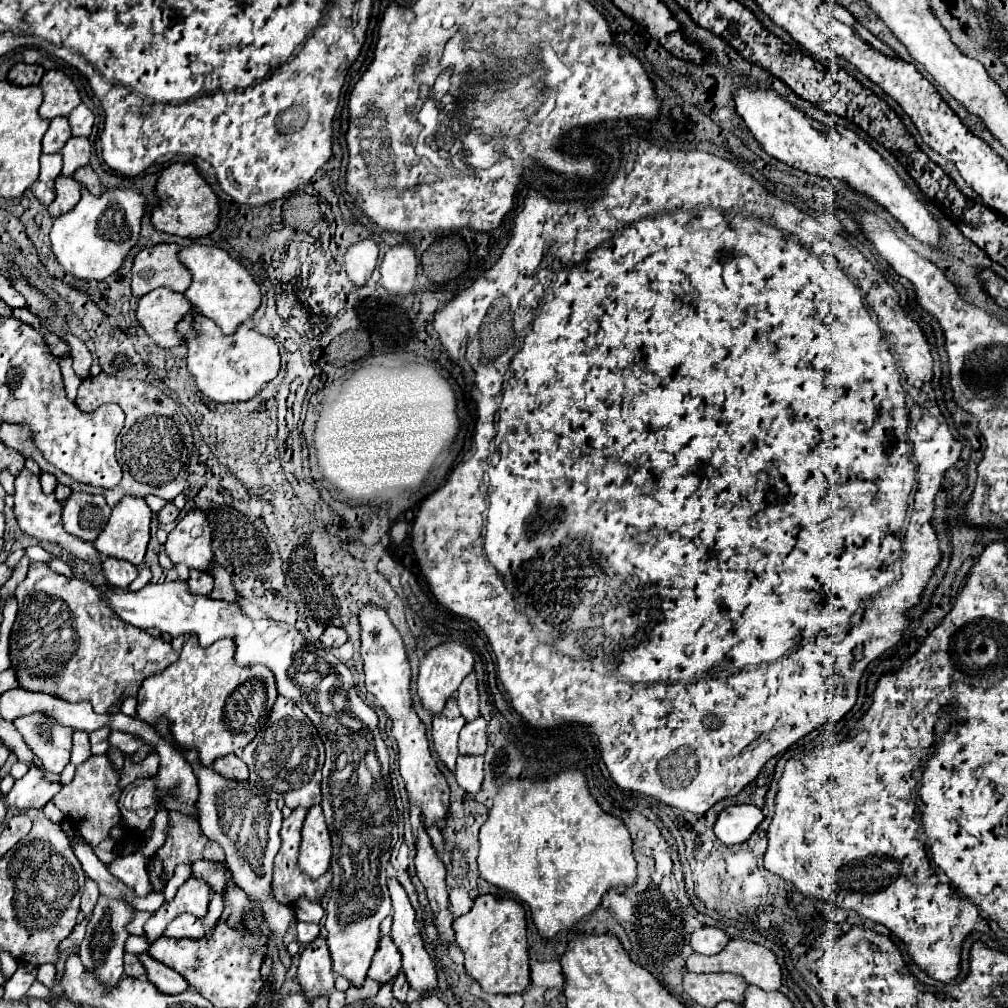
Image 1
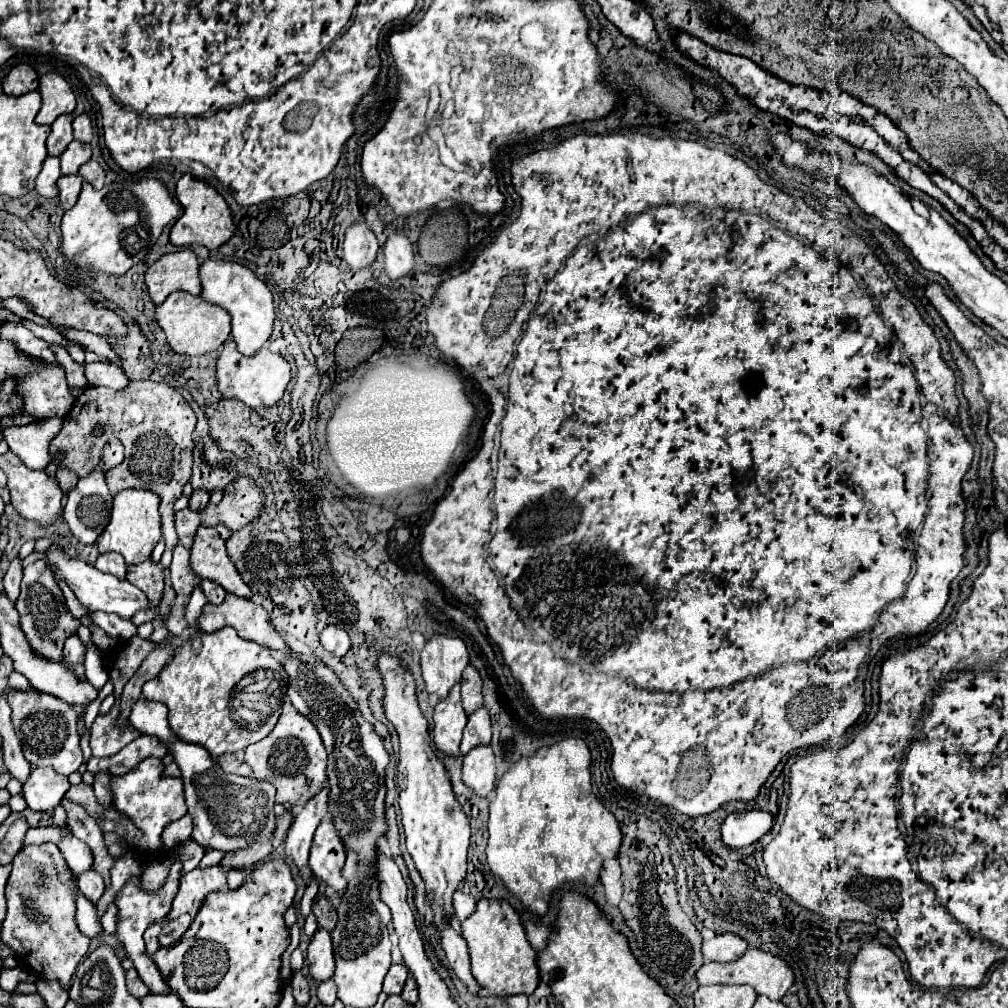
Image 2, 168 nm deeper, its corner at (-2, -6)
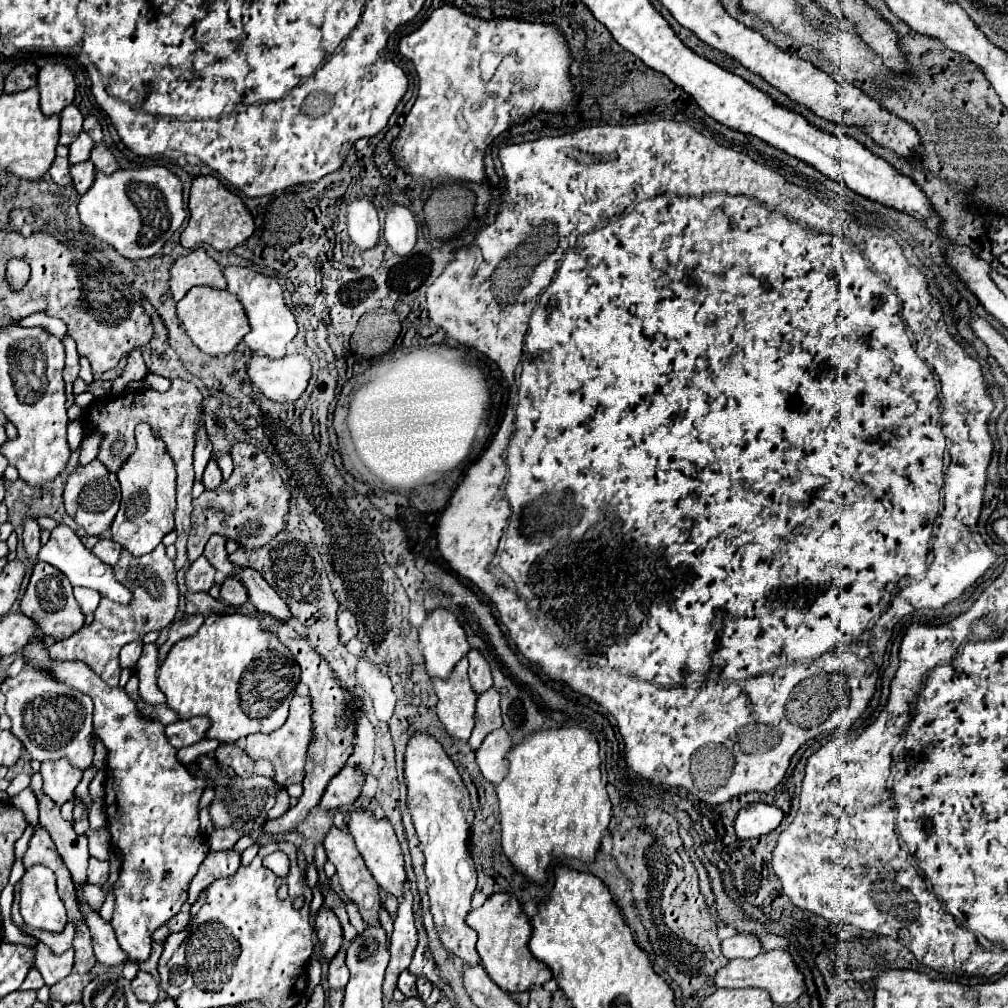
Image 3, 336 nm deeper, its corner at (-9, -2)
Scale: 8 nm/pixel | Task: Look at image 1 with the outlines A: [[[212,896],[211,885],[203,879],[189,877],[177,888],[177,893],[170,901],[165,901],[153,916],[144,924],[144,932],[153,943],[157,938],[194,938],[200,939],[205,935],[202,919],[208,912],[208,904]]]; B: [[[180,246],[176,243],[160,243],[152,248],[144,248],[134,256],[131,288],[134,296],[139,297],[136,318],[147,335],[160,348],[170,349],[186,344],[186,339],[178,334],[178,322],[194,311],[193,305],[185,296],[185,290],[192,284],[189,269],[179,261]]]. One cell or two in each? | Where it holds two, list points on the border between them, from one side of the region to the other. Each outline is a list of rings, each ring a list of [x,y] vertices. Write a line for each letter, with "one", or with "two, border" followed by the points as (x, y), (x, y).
A: two, border (201, 919), (192, 913), (180, 913), (166, 926), (162, 932), (163, 935)
B: two, border (184, 293), (170, 287), (159, 286), (145, 293), (141, 298)

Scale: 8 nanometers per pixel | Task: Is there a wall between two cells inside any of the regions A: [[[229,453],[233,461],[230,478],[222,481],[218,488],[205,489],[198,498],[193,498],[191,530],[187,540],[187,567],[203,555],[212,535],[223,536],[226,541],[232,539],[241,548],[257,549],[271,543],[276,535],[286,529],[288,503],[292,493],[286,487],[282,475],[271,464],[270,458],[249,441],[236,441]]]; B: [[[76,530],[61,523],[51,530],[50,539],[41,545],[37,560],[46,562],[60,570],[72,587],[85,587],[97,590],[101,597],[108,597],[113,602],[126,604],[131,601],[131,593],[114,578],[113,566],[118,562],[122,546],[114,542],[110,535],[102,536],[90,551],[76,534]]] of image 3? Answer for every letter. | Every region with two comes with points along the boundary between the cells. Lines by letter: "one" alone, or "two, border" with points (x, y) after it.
A: one
B: two, border (90, 551), (101, 559), (112, 567)

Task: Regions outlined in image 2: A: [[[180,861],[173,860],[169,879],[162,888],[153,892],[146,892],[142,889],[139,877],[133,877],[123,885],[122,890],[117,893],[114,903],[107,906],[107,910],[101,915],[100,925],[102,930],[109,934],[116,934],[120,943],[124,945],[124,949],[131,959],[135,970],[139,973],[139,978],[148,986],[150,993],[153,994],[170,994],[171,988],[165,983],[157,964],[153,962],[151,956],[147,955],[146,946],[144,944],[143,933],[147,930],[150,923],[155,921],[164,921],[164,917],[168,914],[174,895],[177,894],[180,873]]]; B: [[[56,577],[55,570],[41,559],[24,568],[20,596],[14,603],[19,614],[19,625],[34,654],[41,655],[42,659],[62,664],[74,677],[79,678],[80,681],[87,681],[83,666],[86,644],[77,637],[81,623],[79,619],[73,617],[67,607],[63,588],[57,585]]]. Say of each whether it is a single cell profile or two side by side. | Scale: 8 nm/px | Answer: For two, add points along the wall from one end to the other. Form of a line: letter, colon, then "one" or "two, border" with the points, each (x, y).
A: two, border (114, 902), (118, 910), (116, 933)
B: two, border (76, 635), (72, 635), (63, 644), (62, 654), (71, 663), (82, 663)

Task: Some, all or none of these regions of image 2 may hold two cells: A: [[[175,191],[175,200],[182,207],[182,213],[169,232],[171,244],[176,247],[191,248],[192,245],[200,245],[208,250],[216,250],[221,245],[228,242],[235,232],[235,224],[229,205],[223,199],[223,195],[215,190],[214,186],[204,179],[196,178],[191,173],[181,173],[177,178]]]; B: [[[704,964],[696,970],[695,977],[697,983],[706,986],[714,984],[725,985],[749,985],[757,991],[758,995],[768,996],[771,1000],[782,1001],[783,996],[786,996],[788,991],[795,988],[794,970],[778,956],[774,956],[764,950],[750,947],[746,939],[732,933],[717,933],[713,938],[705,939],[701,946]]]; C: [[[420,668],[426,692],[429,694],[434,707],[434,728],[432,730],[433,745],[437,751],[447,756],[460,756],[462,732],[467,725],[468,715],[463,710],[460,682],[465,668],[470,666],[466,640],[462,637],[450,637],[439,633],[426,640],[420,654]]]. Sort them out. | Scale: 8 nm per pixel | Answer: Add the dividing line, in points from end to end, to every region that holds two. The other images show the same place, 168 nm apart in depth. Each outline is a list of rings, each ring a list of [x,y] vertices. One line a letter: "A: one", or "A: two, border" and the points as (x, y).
A: one
B: two, border (749, 946), (732, 961), (710, 960), (704, 962)
C: two, border (459, 683), (448, 692), (444, 699), (434, 702)

